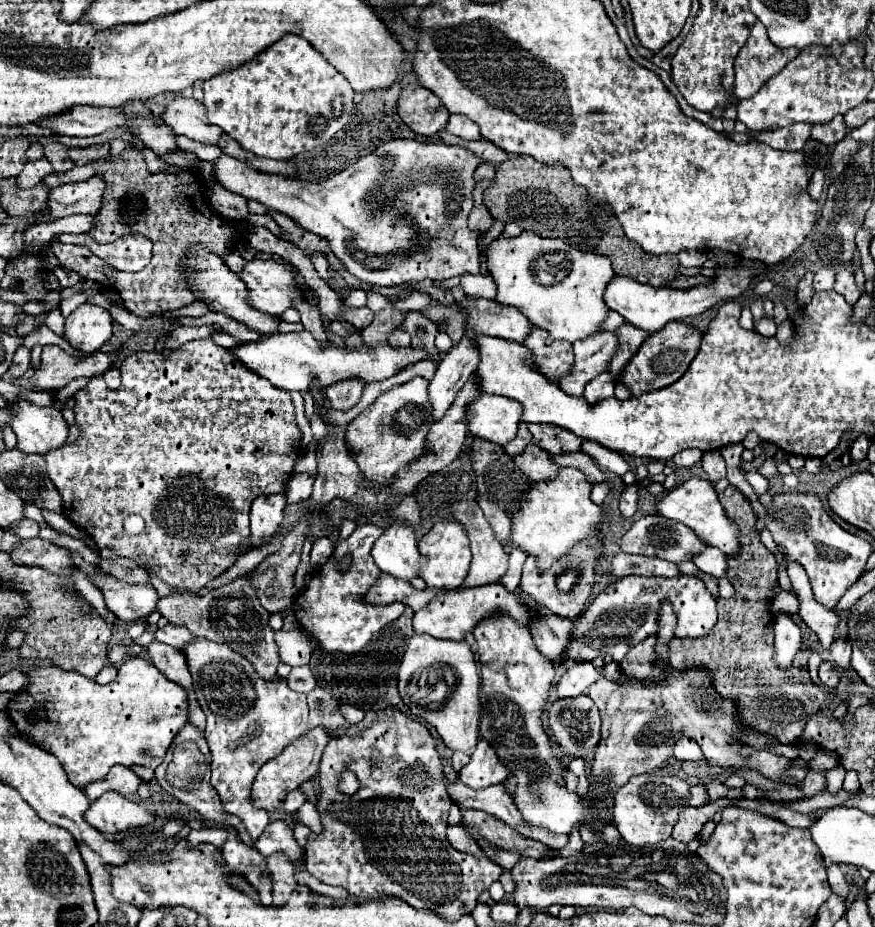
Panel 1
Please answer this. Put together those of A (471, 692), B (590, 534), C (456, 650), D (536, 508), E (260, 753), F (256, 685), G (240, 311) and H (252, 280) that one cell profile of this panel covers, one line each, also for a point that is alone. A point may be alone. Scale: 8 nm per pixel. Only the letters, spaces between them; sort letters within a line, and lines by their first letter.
A C
B D
E F
G
H

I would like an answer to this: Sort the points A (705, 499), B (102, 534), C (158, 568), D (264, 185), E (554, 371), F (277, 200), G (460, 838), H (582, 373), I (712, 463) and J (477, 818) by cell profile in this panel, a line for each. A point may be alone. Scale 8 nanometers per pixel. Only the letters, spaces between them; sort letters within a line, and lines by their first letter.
A
B C
D F
E
G
H
I
J

